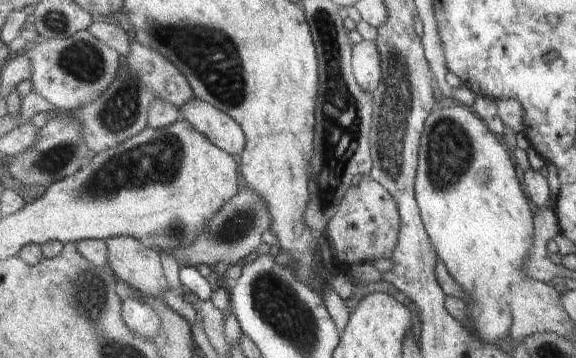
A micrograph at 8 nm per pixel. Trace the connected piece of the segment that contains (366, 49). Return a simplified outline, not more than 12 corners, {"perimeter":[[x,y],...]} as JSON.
{"perimeter":[[373,41],[353,45],[353,69],[362,89],[382,84],[382,61]]}

